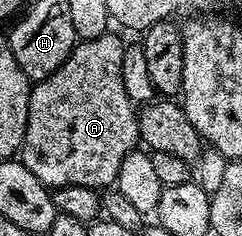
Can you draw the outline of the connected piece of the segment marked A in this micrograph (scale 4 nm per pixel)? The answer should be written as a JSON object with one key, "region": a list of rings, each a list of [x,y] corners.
{"region":[[[110,31],[102,37],[81,41],[73,46],[71,55],[47,79],[36,82],[29,90],[29,110],[25,138],[19,150],[19,160],[50,190],[78,185],[98,191],[116,186],[123,159],[139,145],[135,103],[123,87],[123,41]]]}

